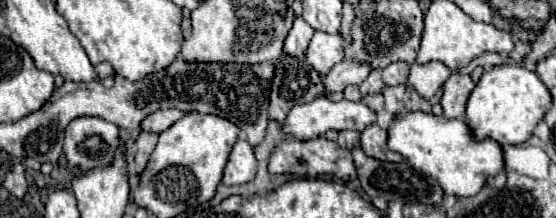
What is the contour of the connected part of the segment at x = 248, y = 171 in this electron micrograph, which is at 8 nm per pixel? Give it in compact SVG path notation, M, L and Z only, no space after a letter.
M239 138L231 150L221 182L223 184L245 184L255 178L255 170L257 170L257 160L255 160L253 146L245 138Z

